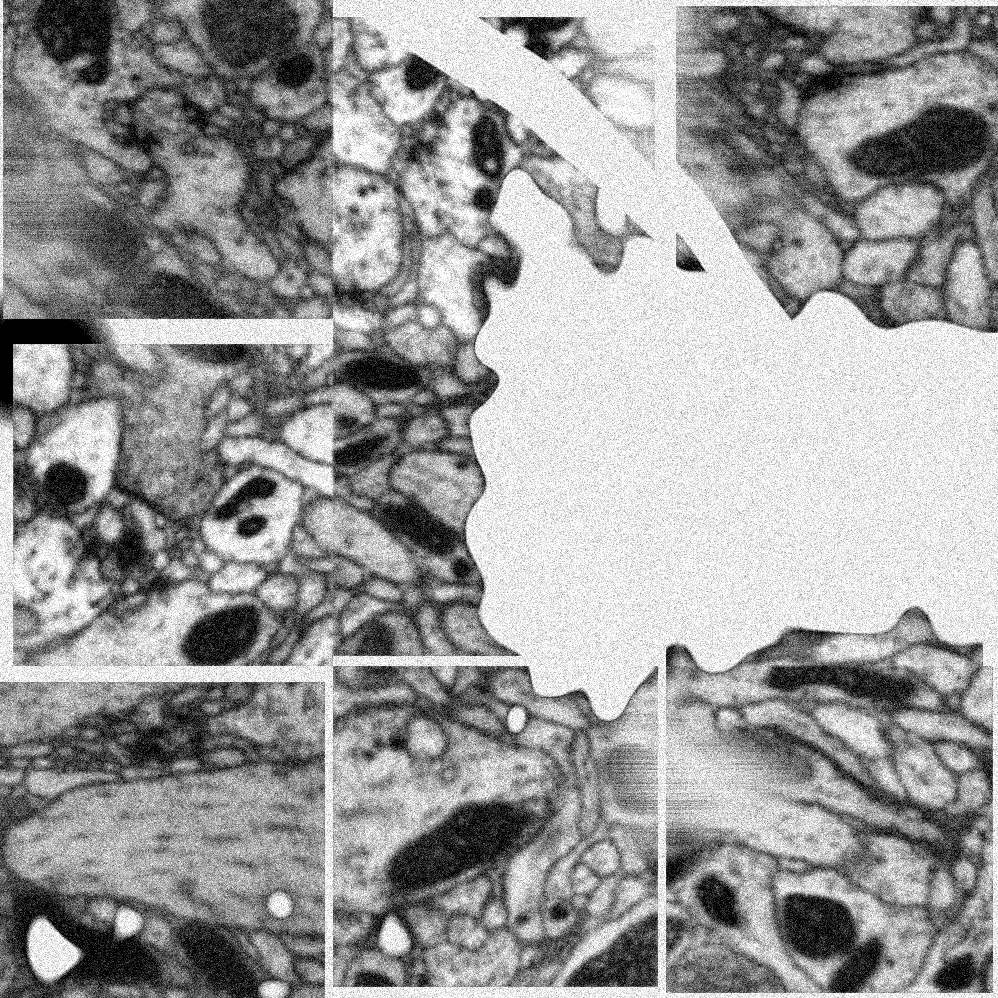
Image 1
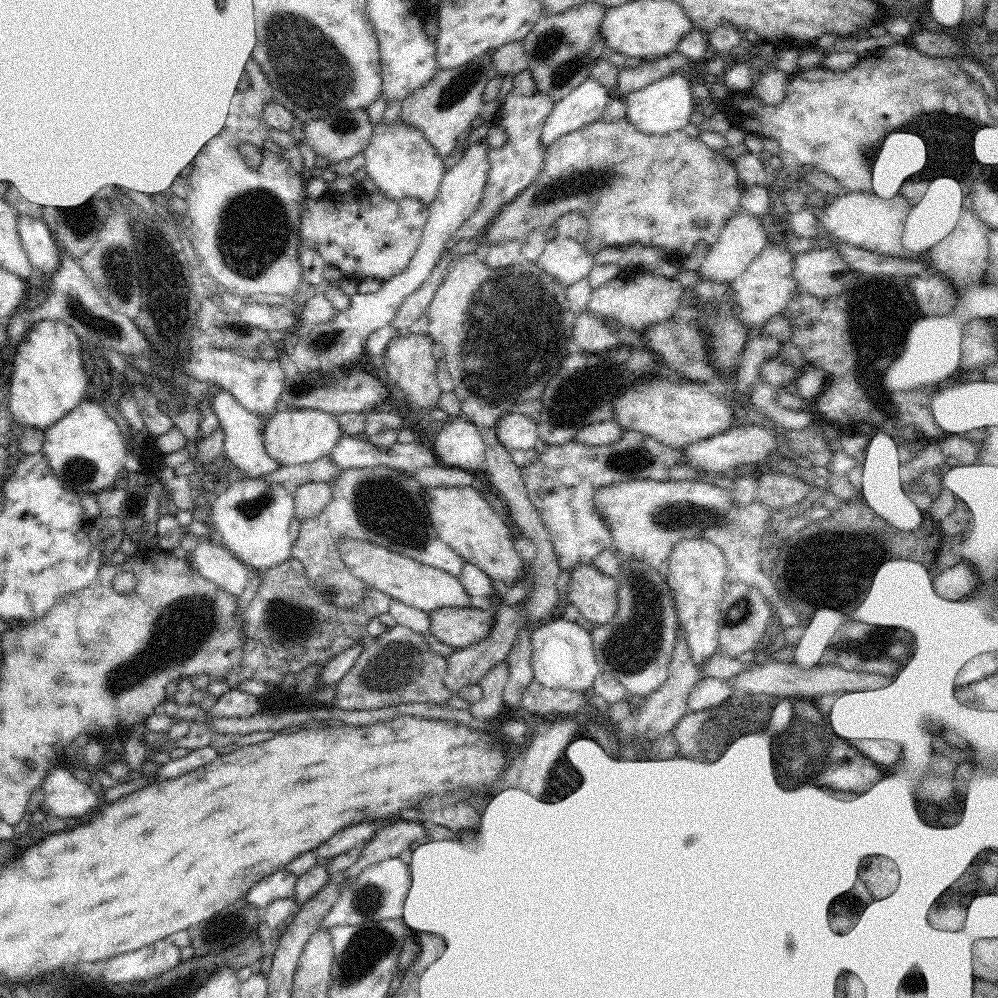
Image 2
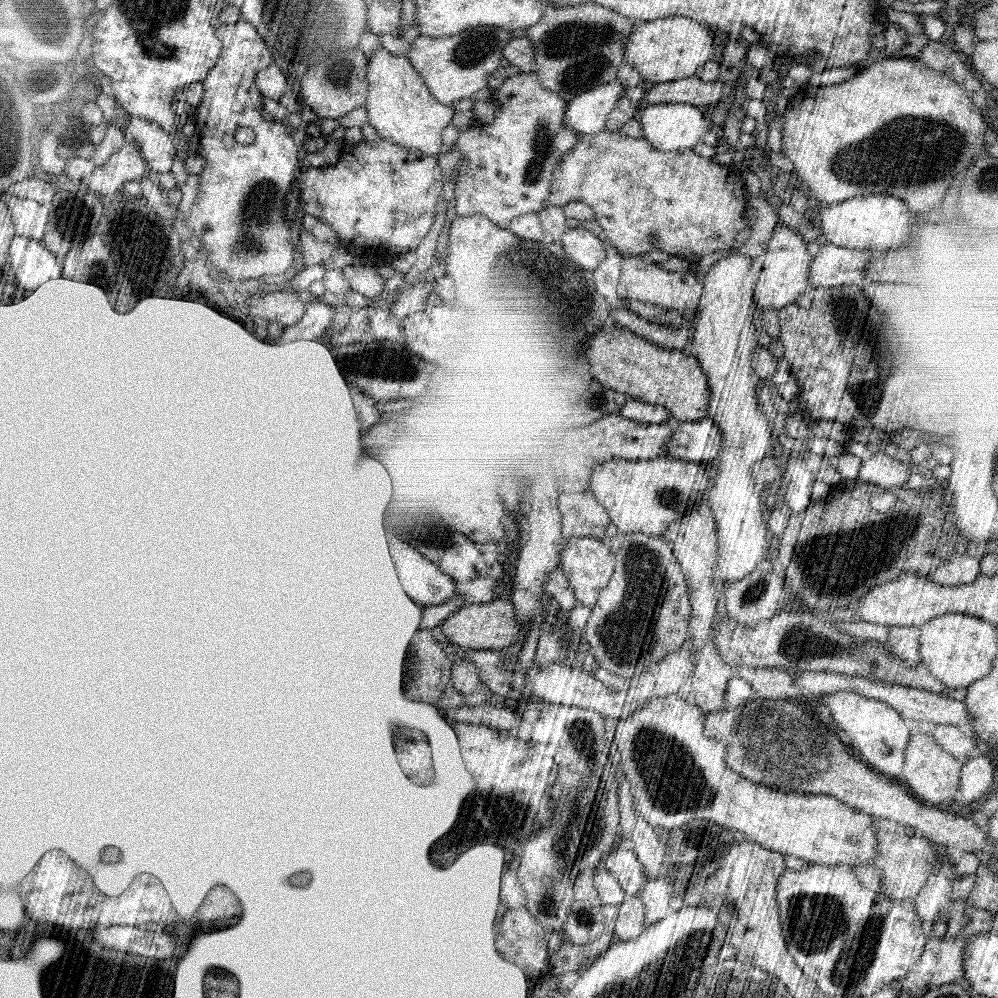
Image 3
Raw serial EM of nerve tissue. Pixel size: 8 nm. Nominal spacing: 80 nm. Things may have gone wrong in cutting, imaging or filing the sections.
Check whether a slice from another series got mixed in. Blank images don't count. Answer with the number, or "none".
none

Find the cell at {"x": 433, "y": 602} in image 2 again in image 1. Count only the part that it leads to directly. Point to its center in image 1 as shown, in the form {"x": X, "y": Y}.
{"x": 338, "y": 527}

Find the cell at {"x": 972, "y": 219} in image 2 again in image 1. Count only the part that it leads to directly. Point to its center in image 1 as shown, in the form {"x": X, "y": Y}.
{"x": 969, "y": 306}

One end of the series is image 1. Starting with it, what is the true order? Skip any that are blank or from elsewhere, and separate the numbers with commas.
1, 3, 2

